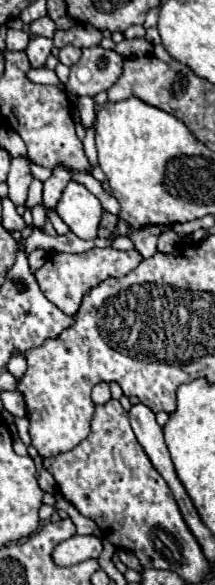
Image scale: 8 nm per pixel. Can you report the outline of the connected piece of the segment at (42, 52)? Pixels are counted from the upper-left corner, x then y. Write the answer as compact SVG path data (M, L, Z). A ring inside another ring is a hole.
M34 37L34 39L30 39L30 43L26 47L26 55L30 59L32 69L44 67L50 51L52 51L52 39L46 39L46 37Z

